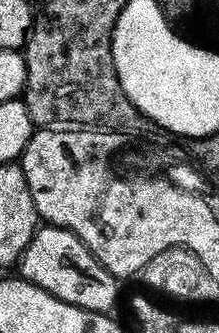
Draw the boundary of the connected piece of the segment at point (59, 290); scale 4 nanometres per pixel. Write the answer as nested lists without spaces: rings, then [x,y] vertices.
[[[39,227],[16,268],[22,271],[19,272],[21,279],[40,286],[40,290],[72,306],[89,312],[113,313],[114,303],[118,300],[119,281],[88,250],[88,246],[84,246],[84,242],[66,228]]]

